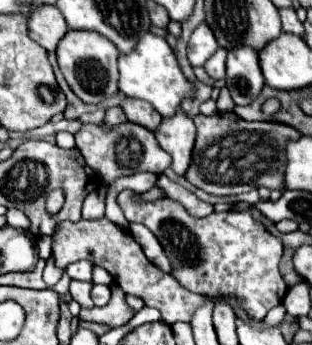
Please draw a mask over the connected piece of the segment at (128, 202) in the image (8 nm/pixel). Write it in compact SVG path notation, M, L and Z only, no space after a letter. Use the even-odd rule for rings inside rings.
M124 189L116 197L126 219L146 225L156 235L166 257L170 257L174 279L188 291L208 297L236 295L254 319L264 319L272 307L282 303L288 289L278 271L282 243L266 231L264 225L256 223L250 211L190 217L178 201L160 199L154 203L140 203L132 195L134 193L130 189Z

